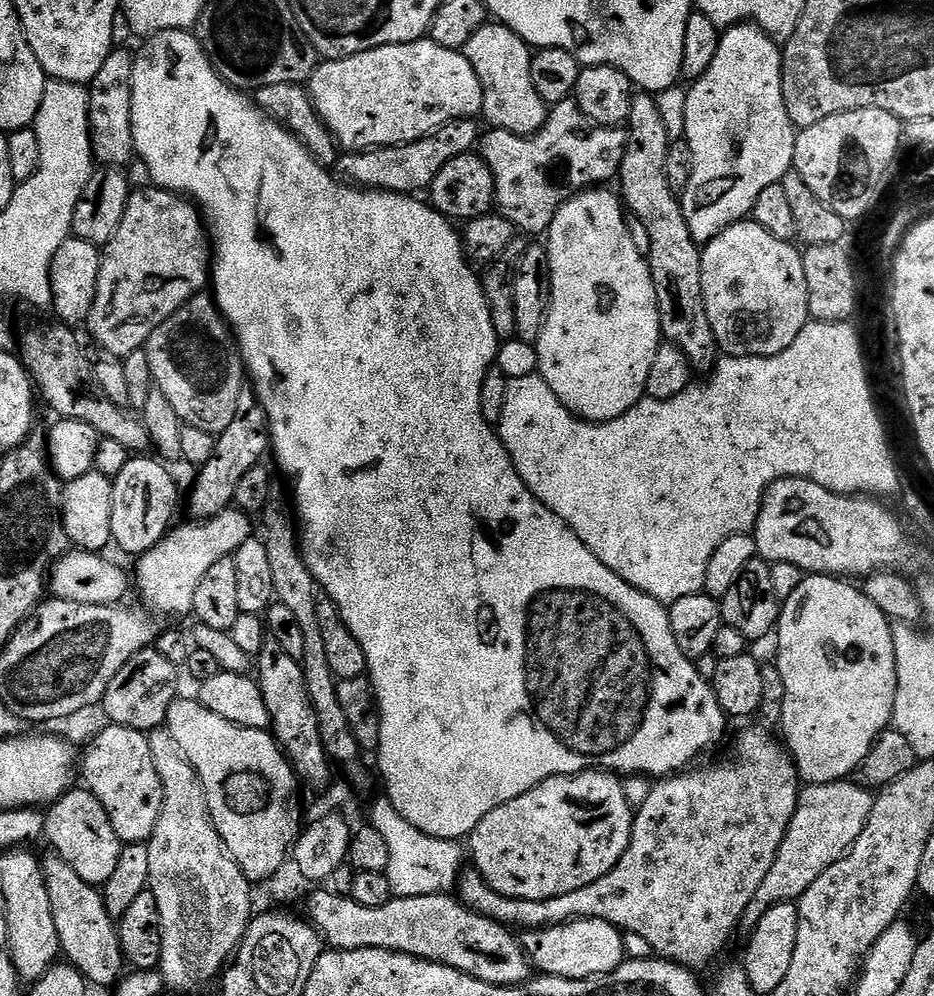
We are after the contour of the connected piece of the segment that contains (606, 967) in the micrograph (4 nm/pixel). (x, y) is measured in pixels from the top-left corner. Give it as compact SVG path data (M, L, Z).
M569 920L567 924L554 924L546 928L525 931L519 937L531 967L546 976L589 980L592 976L605 976L624 963L624 938L621 929L605 920Z

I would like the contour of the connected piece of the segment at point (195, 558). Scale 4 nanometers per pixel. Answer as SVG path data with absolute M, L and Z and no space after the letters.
M230 507L222 514L216 515L214 519L191 522L184 526L177 525L171 529L167 536L159 541L154 547L139 557L136 564L136 576L134 572L134 588L140 591L140 596L144 599L144 604L152 612L161 612L168 616L173 612L176 616L189 615L194 606L194 593L198 590L198 582L206 578L206 570L214 566L214 562L222 562L235 555L238 547L253 537L251 517L241 510Z

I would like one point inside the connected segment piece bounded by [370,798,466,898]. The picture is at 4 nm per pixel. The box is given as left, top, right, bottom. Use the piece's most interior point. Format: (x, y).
(420, 865)

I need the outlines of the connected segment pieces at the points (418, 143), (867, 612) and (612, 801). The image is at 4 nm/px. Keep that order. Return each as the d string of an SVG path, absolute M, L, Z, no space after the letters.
M475 119L471 120L452 120L449 124L439 128L430 136L423 136L409 144L385 144L383 148L369 148L362 152L345 151L337 155L334 165L334 172L341 181L347 182L352 186L367 186L386 192L403 192L405 194L420 194L420 191L431 189L434 178L450 158L458 158L462 154L473 151L477 147L482 135L482 128L476 125Z
M819 574L805 575L802 586L790 594L790 598L783 601L778 627L775 629L776 657L774 663L776 669L782 674L782 686L784 687L784 701L782 702L782 714L780 715L779 727L784 727L783 739L786 741L788 753L792 755L792 761L796 763L796 771L805 785L829 784L835 780L849 779L859 766L870 754L874 742L883 732L889 731L894 710L894 698L898 690L898 670L896 669L896 647L894 646L893 621L888 619L874 602L870 602L867 591L863 587L855 588L855 583L839 576L821 576Z
M589 770L578 772L574 776L551 776L538 786L526 790L526 794L522 794L494 810L490 810L490 814L486 814L486 818L482 818L482 822L478 822L476 829L470 833L470 841L472 840L470 860L476 863L473 864L475 871L479 872L484 881L498 894L509 896L515 900L549 900L550 898L558 898L562 894L570 894L574 890L582 890L582 886L590 886L594 882L598 882L598 878L605 876L619 862L622 854L626 854L626 850L630 846L633 819L634 806L626 798L624 780L619 775L603 770Z

